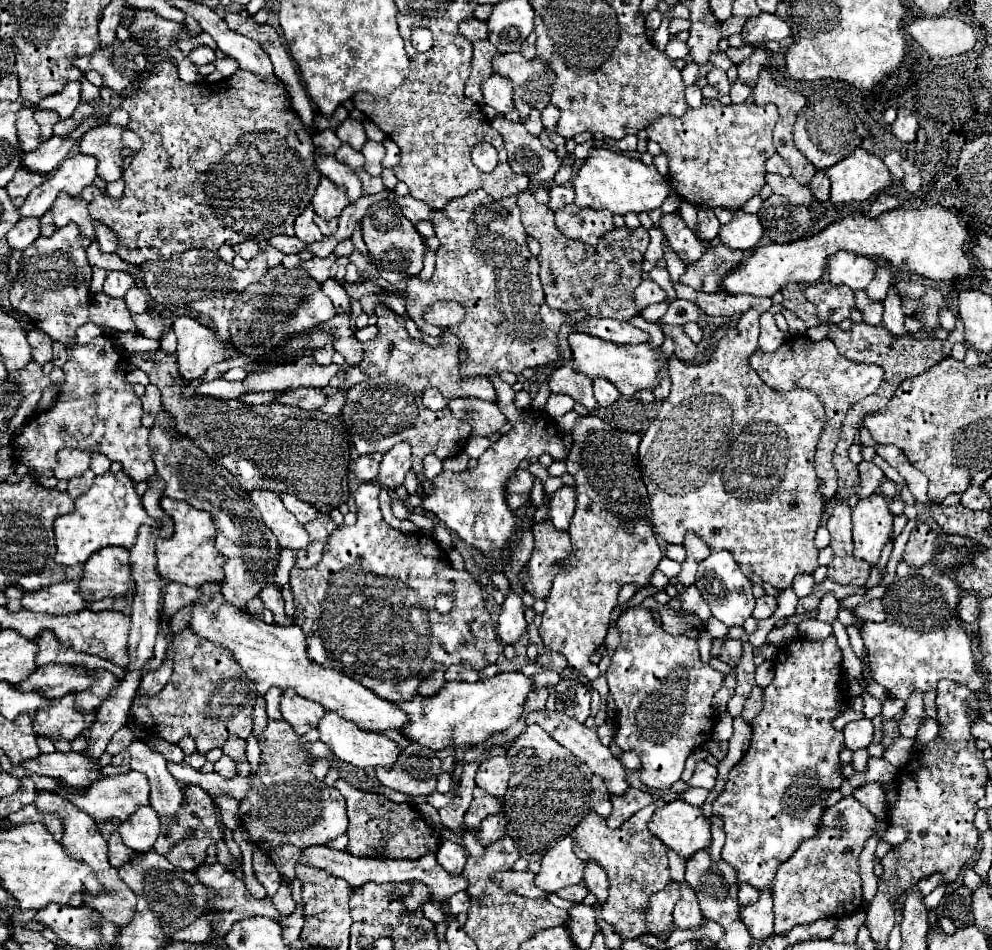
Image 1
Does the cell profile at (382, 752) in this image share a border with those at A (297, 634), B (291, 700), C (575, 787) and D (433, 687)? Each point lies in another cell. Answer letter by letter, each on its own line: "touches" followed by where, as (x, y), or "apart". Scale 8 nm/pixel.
A: touches (354, 722)
B: touches (320, 718)
C: apart
D: apart

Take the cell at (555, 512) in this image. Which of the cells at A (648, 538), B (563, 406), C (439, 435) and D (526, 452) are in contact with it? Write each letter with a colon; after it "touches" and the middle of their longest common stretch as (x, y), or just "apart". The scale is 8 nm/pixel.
A: touches (574, 508)
B: apart
C: apart
D: apart

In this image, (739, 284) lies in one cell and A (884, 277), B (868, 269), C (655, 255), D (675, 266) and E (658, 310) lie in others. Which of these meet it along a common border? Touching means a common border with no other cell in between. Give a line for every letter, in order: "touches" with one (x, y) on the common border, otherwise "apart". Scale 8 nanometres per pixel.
A: touches (889, 264)
B: touches (848, 251)
C: apart
D: apart
E: apart

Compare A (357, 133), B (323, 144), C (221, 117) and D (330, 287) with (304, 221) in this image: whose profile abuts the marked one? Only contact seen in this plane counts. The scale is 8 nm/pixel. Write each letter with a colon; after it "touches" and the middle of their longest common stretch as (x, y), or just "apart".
A: apart
B: apart
C: touches (296, 218)
D: apart

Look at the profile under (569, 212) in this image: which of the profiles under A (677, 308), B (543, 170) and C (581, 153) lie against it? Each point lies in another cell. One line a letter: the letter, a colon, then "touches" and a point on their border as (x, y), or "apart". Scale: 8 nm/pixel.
A: apart
B: apart
C: apart

